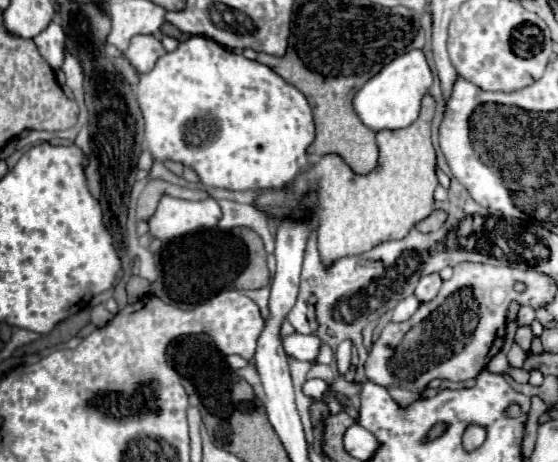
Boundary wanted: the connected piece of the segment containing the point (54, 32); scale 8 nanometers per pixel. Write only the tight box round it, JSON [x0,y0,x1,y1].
[33,22,65,70]

